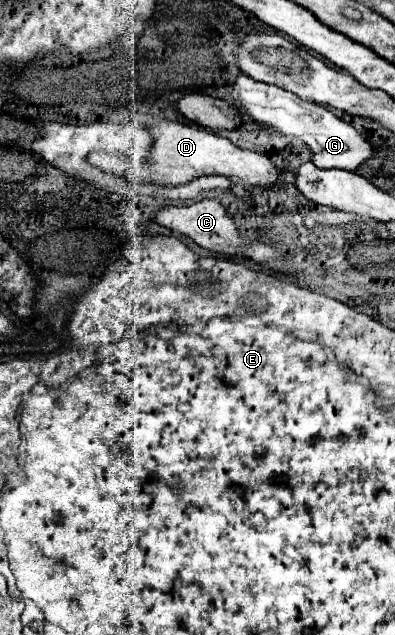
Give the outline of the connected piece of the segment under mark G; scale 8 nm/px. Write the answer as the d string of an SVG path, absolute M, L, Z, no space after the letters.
M244 74L236 76L236 80L230 82L230 88L230 98L234 102L240 102L240 108L244 108L254 122L274 128L284 136L296 136L304 140L308 148L314 152L312 162L318 168L342 168L352 172L372 156L372 146L366 142L366 138L360 132L356 132L354 126L336 118L328 108L320 104L300 100L284 88L256 82Z

